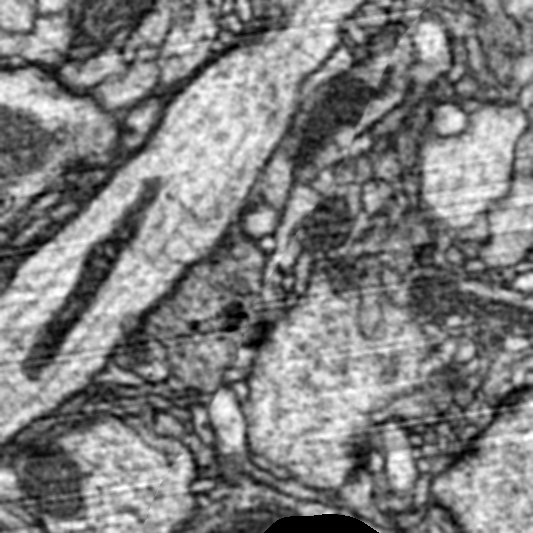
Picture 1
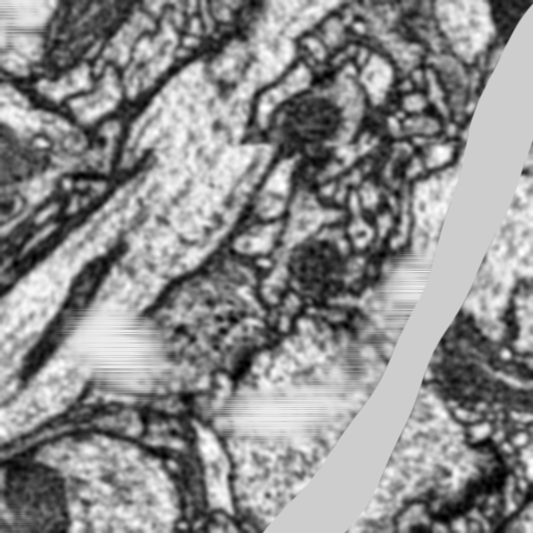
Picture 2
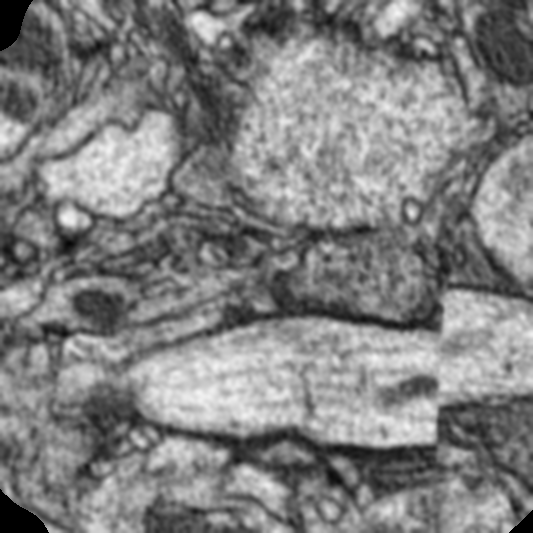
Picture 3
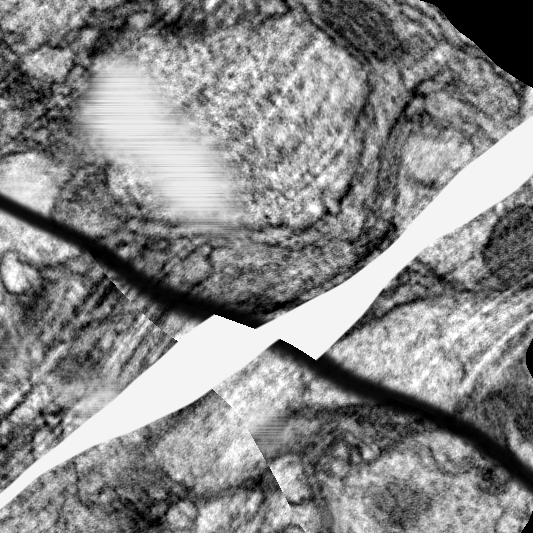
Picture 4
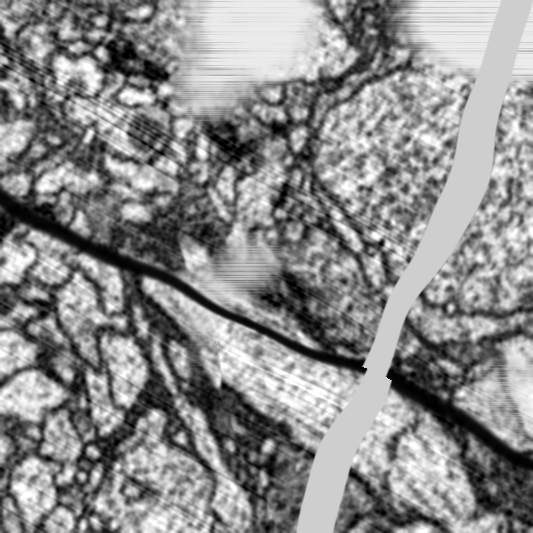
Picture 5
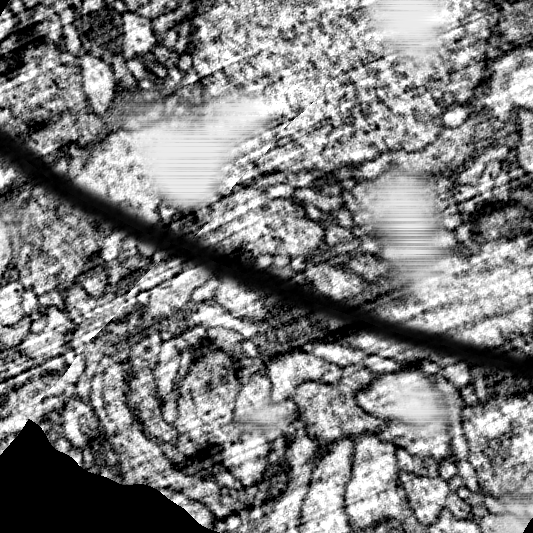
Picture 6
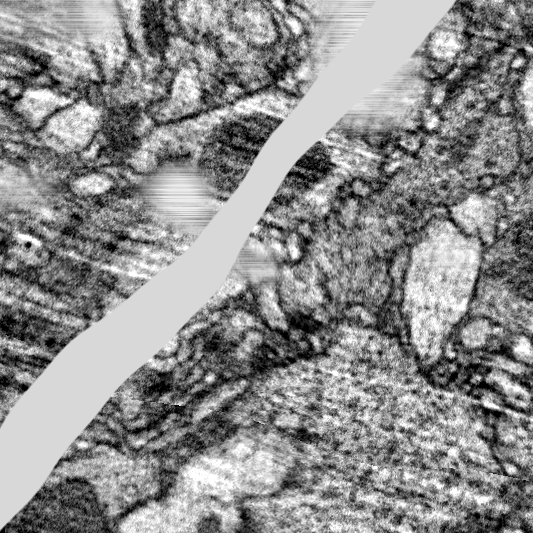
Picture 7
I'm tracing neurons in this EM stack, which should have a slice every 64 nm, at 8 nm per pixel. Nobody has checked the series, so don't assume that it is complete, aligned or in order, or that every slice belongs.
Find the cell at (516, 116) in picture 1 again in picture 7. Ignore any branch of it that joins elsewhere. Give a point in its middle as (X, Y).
(442, 275)

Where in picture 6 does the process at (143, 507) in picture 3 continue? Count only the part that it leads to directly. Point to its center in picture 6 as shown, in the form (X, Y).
(254, 401)

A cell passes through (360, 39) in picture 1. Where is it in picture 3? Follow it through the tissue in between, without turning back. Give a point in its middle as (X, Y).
(39, 366)

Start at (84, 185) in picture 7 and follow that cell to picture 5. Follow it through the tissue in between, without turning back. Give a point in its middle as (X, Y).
(181, 357)

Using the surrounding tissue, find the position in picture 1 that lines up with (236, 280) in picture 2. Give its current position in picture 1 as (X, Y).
(245, 266)

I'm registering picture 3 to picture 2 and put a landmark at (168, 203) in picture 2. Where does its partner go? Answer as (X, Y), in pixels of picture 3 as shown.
(285, 387)

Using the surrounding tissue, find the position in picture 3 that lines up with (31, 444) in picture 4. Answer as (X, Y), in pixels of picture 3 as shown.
(25, 355)

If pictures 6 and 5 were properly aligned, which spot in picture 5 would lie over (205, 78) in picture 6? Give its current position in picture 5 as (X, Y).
(406, 62)

